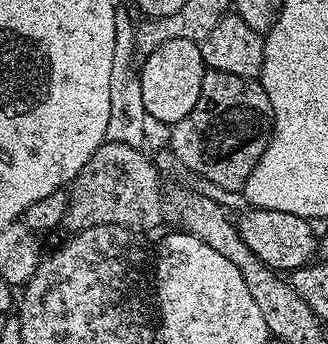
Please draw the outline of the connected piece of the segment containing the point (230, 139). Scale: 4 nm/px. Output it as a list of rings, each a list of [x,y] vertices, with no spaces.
[[[207,70],[192,113],[173,124],[169,131],[175,157],[192,174],[207,179],[222,191],[241,192],[270,144],[274,132],[272,101],[268,101],[261,82]]]

